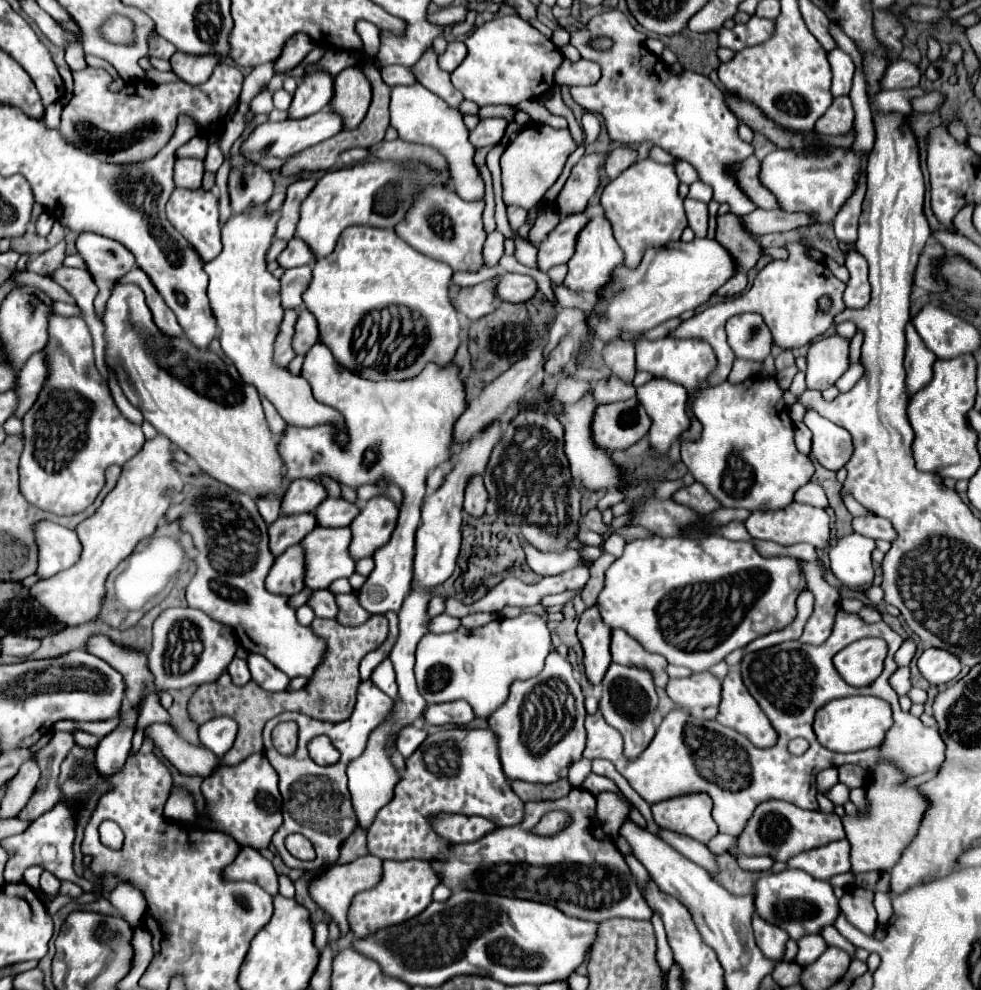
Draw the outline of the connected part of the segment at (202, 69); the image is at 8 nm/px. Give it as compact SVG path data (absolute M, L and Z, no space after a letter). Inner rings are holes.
M182 51L174 53L174 57L170 59L170 63L174 67L174 73L182 81L186 81L190 85L204 83L212 75L212 71L218 65L218 61L220 61L220 57L216 53L188 55L188 53L182 53Z

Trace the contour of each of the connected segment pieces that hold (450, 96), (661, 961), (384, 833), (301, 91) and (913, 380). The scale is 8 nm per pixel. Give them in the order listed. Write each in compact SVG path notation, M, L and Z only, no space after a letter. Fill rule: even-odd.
M428 47L424 51L424 55L418 59L418 63L412 67L412 75L416 77L416 81L420 85L424 85L426 89L430 89L434 95L442 97L450 107L458 107L460 101L464 101L462 93L452 85L450 81L450 75L448 73L442 73L442 69L438 69L438 63L436 63L438 55L432 47Z
M658 913L653 914L651 918L651 923L654 927L656 935L656 946L657 946L656 961L661 969L667 971L673 965L674 960L672 950L668 945L668 940L663 922Z
M442 729L434 735L428 735L426 741L406 759L406 771L402 781L394 789L394 799L386 805L374 825L368 831L368 853L380 857L382 861L406 861L406 859L424 859L424 861L448 861L450 859L450 841L440 837L432 829L432 817L440 813L458 813L458 815L482 815L492 819L500 827L518 825L524 819L524 803L512 791L510 783L502 775L496 735L490 729Z
M312 71L302 77L288 109L290 119L302 119L328 107L334 97L334 77L328 71Z
M912 323L906 325L906 339L908 339L906 359L904 359L906 393L914 395L932 381L932 365L936 357L922 345L922 339L918 337Z

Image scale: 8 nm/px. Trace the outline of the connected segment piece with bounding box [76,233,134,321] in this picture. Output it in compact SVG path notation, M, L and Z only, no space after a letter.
M82 233L76 239L76 249L84 259L88 271L100 293L94 301L96 317L102 321L106 301L122 275L134 267L134 255L114 239L106 239L98 233Z

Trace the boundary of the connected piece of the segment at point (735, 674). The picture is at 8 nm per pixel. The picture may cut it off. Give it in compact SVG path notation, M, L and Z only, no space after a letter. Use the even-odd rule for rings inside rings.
M738 665L730 667L730 673L722 681L722 701L716 721L730 729L736 729L748 737L750 743L762 749L774 747L778 741L778 733L742 683Z

